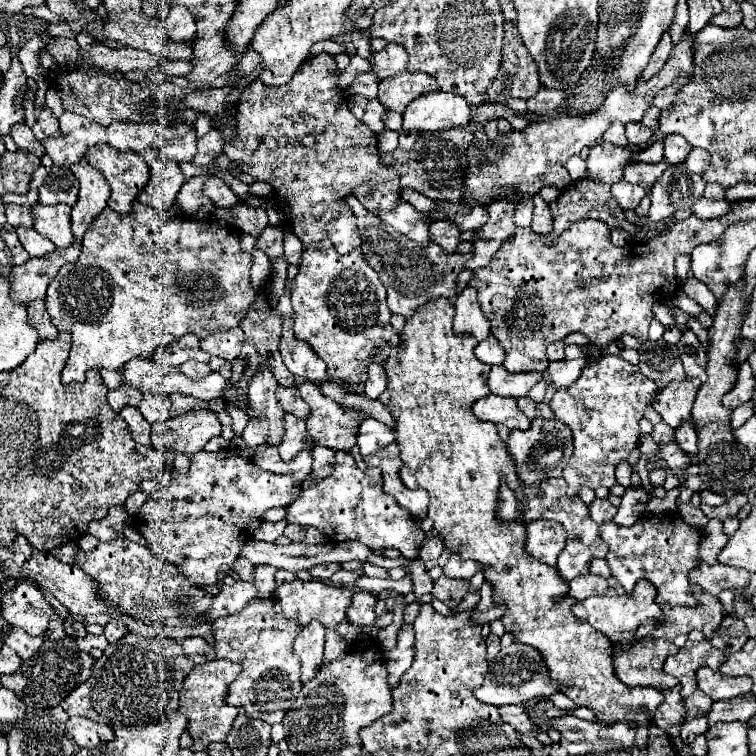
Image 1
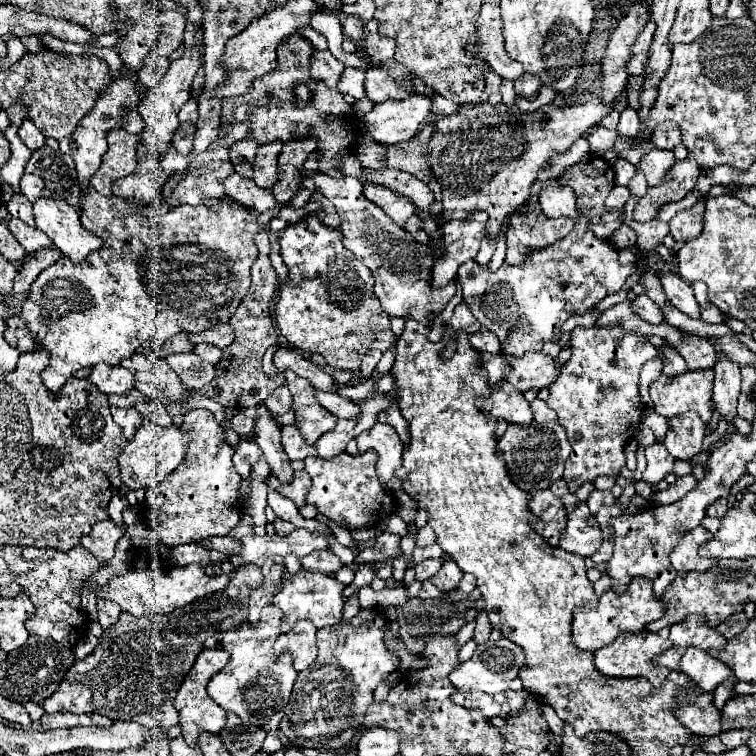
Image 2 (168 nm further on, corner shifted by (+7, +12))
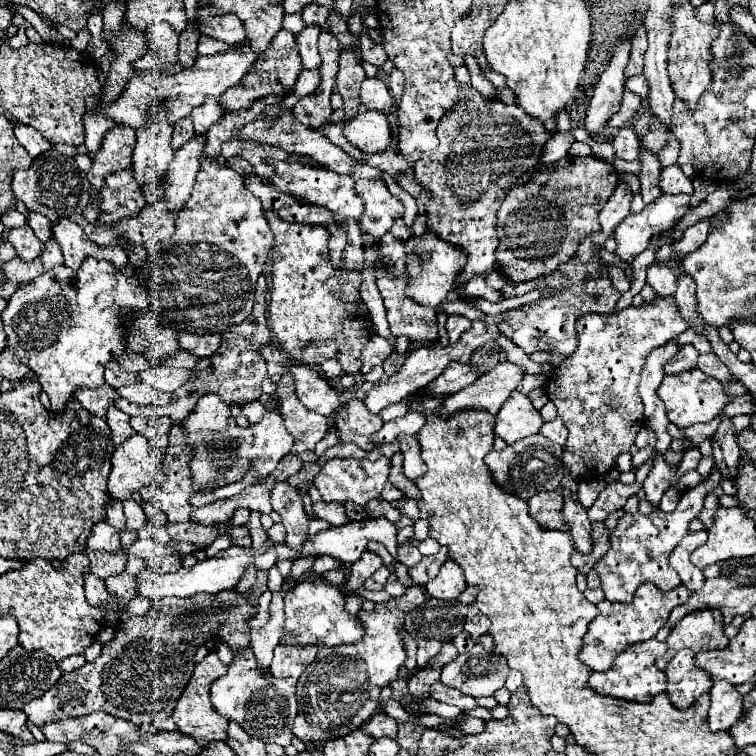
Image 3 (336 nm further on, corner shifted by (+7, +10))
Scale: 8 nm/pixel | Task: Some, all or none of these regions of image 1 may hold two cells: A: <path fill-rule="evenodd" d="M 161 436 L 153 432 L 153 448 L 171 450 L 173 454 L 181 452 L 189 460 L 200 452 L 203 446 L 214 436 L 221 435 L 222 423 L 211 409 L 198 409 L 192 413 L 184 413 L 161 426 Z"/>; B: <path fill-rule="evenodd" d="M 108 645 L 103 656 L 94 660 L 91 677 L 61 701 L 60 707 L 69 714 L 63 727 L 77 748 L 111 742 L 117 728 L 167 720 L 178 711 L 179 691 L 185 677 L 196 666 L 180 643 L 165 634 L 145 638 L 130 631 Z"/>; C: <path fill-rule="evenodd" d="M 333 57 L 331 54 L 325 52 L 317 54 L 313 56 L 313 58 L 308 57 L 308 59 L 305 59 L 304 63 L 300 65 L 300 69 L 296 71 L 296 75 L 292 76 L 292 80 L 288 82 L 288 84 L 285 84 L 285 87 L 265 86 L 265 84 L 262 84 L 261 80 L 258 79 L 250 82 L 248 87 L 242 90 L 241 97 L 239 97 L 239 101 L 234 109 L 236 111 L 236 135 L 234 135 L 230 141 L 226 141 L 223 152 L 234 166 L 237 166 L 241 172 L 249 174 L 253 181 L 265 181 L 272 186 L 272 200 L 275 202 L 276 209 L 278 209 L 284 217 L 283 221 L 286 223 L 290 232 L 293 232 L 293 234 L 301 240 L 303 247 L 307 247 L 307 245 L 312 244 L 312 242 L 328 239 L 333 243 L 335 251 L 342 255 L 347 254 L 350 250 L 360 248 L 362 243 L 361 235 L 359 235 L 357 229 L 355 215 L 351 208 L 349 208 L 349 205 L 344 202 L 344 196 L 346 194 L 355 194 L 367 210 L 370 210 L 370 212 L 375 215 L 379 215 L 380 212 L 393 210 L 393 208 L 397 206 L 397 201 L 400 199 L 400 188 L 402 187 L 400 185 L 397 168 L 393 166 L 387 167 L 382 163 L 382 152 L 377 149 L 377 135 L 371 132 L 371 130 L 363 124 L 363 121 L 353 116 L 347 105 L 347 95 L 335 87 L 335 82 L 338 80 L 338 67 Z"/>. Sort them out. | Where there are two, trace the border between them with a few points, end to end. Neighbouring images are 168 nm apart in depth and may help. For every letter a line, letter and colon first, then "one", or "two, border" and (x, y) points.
A: one
B: two, border (69, 717), (72, 715), (88, 717), (95, 721), (106, 723), (113, 729)
C: one

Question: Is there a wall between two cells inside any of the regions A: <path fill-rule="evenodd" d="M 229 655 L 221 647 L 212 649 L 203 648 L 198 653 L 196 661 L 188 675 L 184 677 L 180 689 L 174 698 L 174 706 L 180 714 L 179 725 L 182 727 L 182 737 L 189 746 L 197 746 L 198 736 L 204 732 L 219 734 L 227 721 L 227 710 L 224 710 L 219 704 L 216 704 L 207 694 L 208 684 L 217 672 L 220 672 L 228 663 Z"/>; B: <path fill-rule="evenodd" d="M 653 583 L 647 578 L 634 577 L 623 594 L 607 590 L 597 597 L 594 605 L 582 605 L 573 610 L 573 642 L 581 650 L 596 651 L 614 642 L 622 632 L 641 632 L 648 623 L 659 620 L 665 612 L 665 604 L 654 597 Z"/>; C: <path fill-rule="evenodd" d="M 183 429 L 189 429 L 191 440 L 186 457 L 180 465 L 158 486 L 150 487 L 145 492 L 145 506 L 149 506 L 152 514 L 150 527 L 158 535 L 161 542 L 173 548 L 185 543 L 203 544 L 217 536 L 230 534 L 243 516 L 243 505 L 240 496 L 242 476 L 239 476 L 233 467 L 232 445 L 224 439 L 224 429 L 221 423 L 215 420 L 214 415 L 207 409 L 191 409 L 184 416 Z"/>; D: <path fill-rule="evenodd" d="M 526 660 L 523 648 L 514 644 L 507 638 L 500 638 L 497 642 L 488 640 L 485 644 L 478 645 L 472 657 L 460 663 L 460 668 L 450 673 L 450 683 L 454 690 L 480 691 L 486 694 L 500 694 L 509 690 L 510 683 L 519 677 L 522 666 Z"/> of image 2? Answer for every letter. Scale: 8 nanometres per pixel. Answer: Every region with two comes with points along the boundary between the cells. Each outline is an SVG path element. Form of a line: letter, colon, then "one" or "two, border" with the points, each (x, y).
A: one
B: one
C: one
D: one

